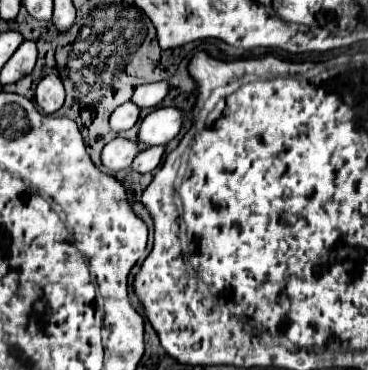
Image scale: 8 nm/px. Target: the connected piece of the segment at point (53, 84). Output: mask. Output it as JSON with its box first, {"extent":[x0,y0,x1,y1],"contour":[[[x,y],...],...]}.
{"extent":[35,75,65,113],"contour":[[[47,75],[39,81],[37,85],[37,95],[35,101],[39,103],[39,107],[45,113],[55,113],[61,109],[63,101],[65,101],[65,91],[63,91],[63,83],[57,75]]]}

